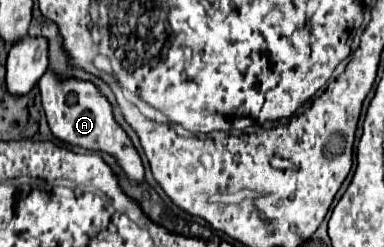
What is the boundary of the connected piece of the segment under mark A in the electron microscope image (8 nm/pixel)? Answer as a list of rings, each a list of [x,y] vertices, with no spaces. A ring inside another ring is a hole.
[[[47,71],[41,77],[39,91],[41,91],[43,109],[45,109],[49,129],[57,139],[61,139],[63,143],[73,145],[73,147],[83,147],[83,149],[89,149],[89,151],[109,153],[117,159],[117,165],[123,169],[123,173],[127,175],[129,181],[133,181],[133,183],[143,181],[143,163],[141,163],[139,153],[131,145],[127,133],[115,123],[113,113],[111,113],[111,103],[99,93],[99,89],[93,83],[77,81],[77,79],[61,81],[51,71]],[[69,95],[77,97],[75,105],[67,103]]]

